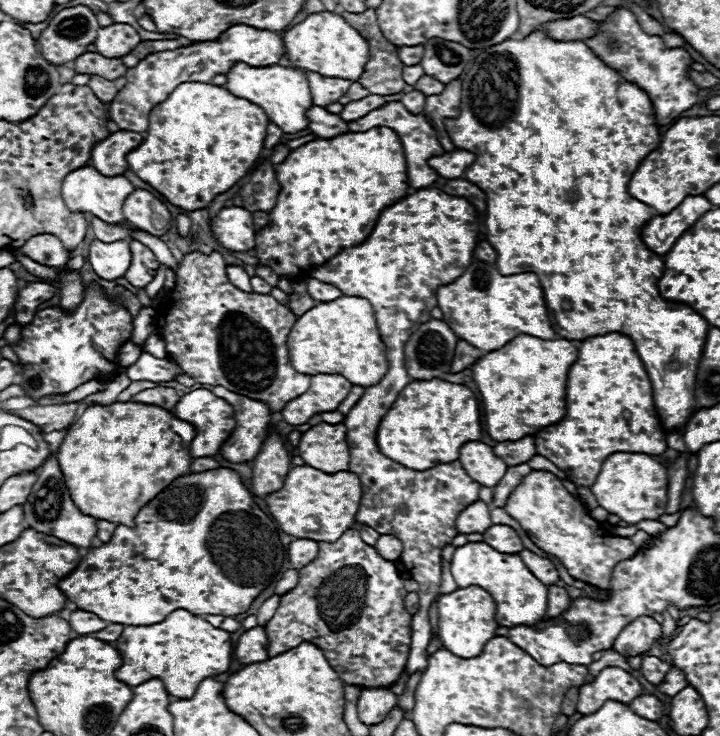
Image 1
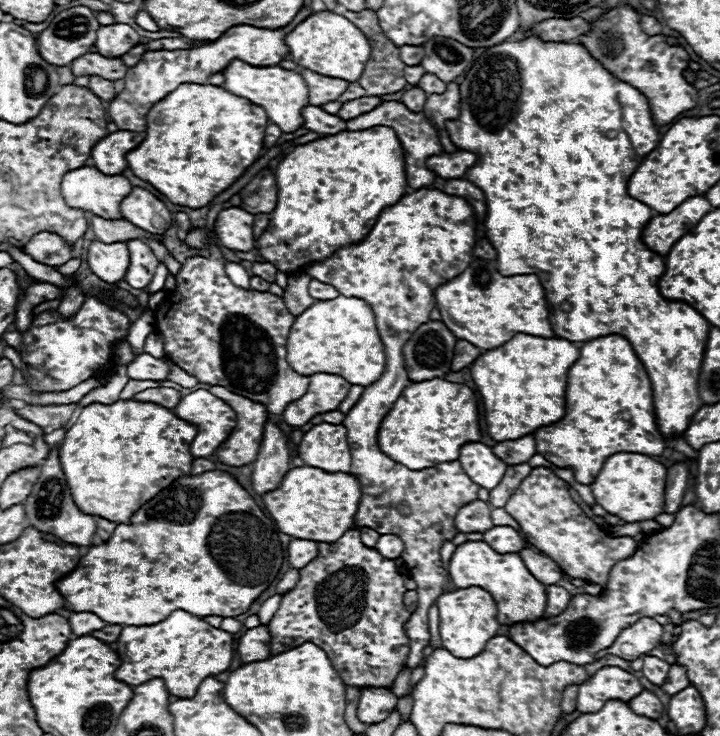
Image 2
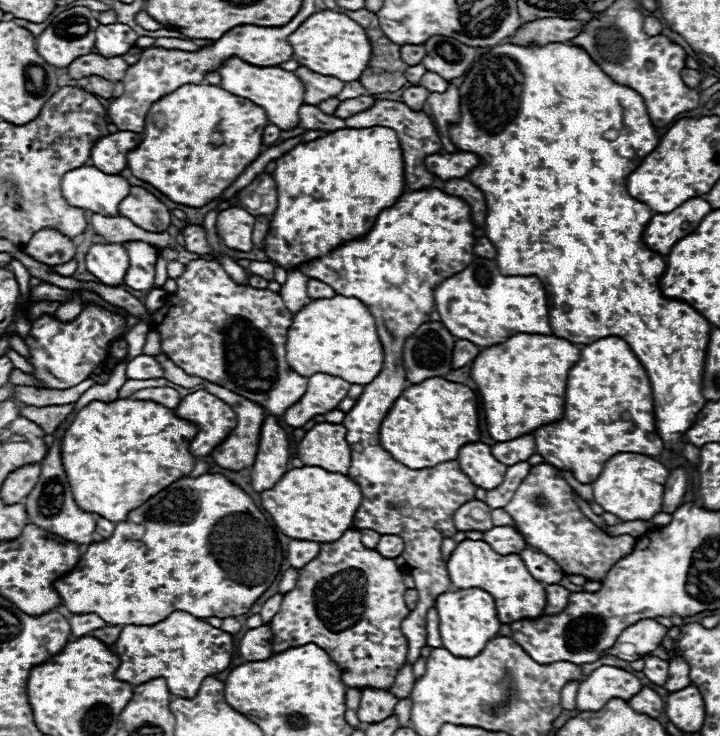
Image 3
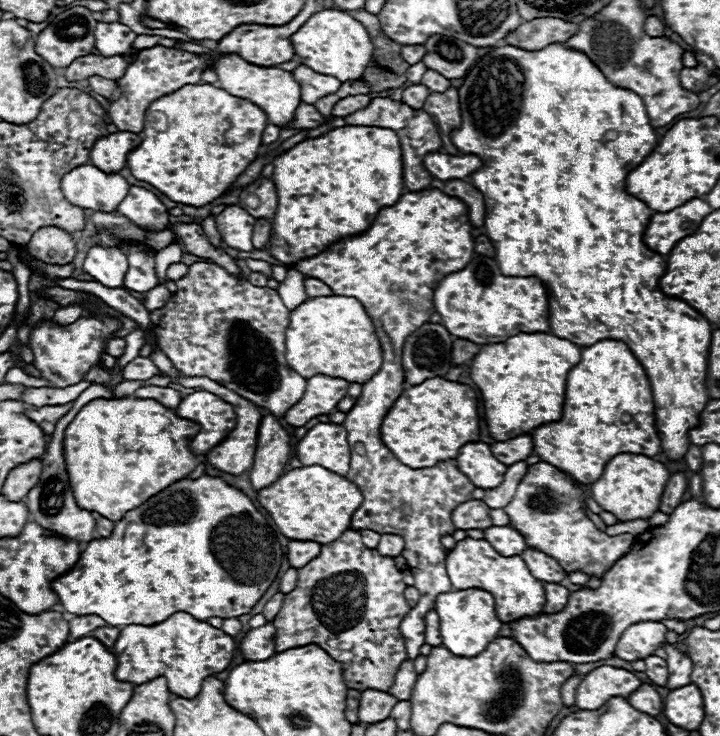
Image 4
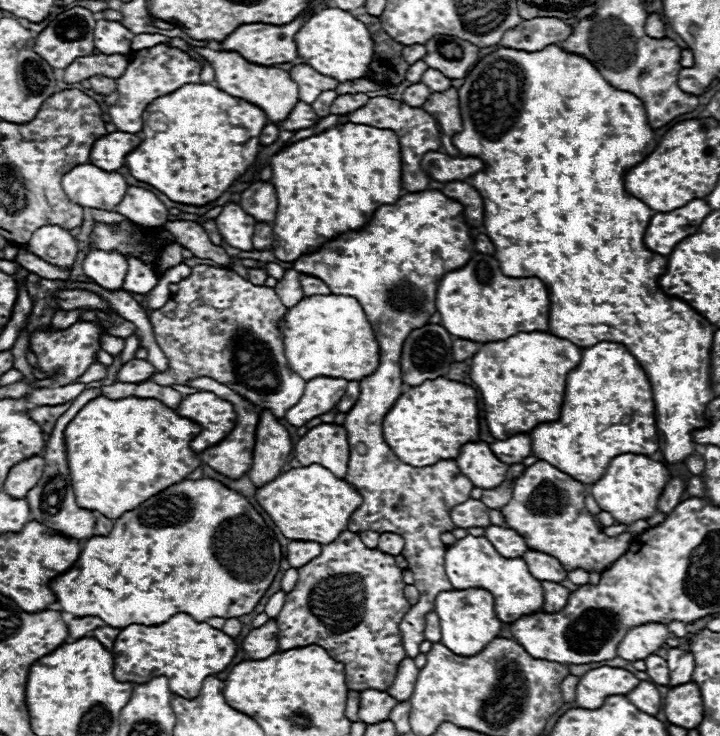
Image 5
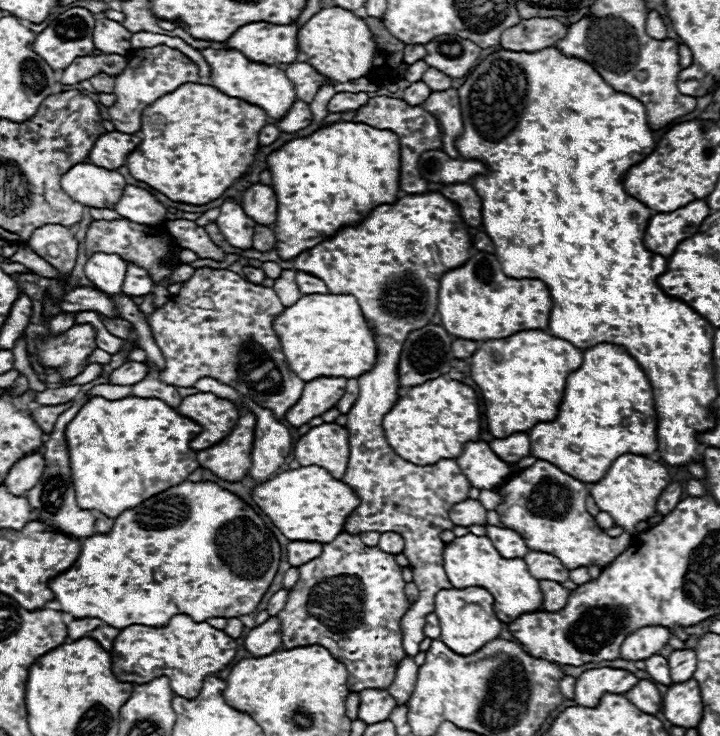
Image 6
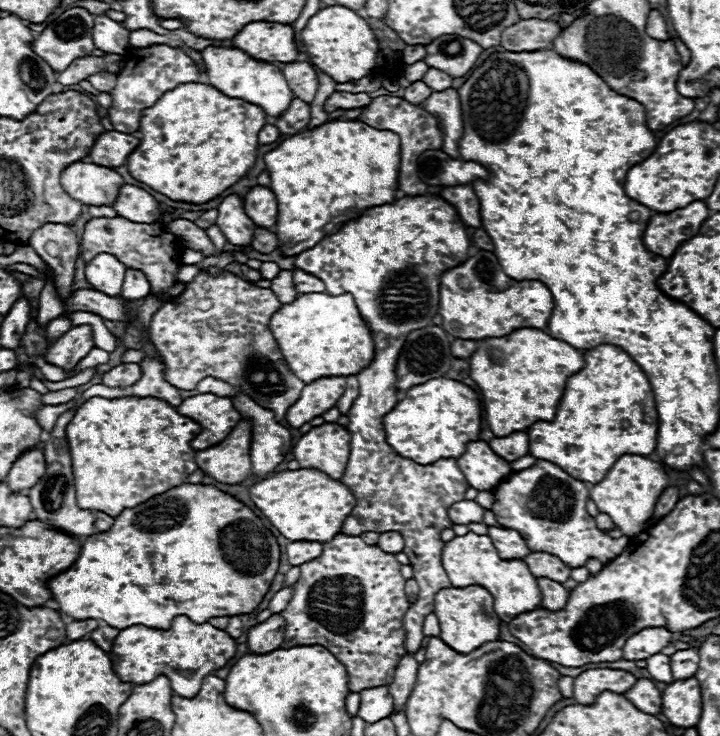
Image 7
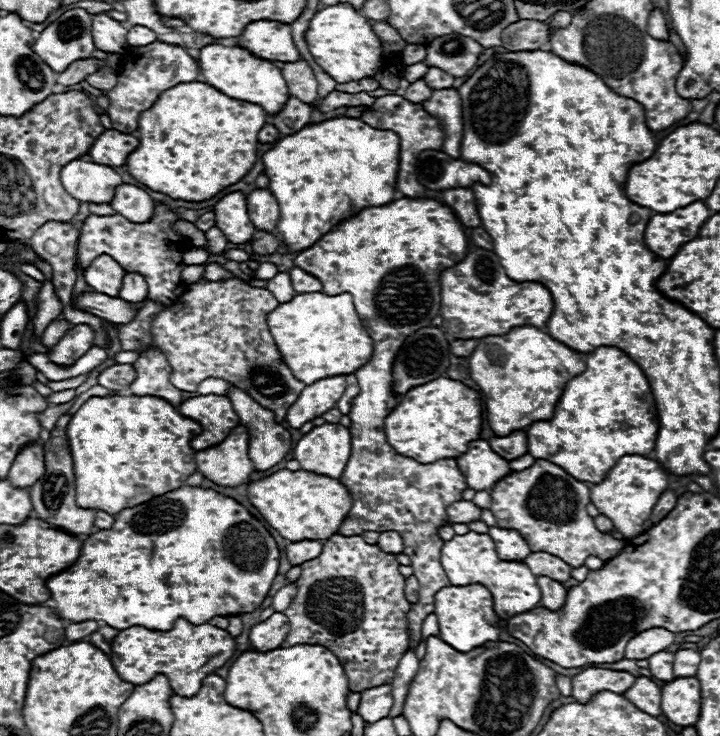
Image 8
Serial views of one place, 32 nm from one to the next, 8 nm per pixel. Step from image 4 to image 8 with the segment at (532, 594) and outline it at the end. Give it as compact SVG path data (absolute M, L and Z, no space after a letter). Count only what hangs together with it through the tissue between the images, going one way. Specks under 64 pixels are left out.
M456 534L452 540L444 542L440 552L440 564L452 586L468 586L468 584L484 584L494 598L494 610L500 618L508 620L516 614L528 612L540 602L540 588L536 584L536 576L524 562L506 562L496 554L494 540L488 534Z

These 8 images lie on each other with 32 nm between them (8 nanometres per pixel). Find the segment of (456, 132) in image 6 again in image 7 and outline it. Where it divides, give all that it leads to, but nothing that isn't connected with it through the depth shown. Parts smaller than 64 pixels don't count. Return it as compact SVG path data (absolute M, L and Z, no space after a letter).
M448 88L448 92L432 92L432 96L422 102L422 108L440 122L444 134L442 150L452 158L460 158L458 142L462 138L462 108L458 92L454 88Z

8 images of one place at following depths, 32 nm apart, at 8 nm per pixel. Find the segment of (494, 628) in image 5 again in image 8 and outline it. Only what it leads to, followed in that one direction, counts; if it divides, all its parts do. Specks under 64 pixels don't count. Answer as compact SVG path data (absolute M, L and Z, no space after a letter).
M482 584L442 588L436 592L434 614L438 616L440 638L458 652L470 652L474 646L482 646L490 640L494 642L500 636L500 618L492 608L492 594Z

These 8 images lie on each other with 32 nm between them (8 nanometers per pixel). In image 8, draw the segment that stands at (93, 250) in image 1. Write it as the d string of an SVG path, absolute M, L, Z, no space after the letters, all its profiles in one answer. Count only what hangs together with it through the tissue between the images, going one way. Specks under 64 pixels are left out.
M100 256L84 272L84 278L96 292L106 294L106 296L118 296L124 270L110 256Z

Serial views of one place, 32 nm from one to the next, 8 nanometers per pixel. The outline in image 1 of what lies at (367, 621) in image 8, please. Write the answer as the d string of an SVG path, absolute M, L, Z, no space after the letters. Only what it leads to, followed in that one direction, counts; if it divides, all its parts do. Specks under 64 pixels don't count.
M350 528L336 542L320 542L318 556L304 568L300 568L298 586L280 598L280 606L272 620L264 626L268 632L268 656L278 656L302 642L316 644L338 676L352 686L388 688L404 672L406 658L410 654L410 620L412 616L404 608L404 578L394 562L384 560L376 548L362 542L360 532Z

